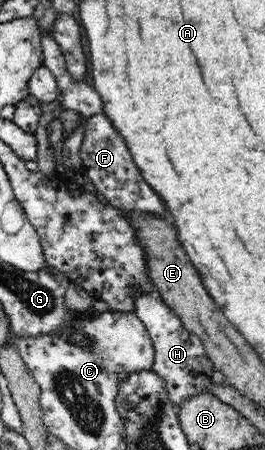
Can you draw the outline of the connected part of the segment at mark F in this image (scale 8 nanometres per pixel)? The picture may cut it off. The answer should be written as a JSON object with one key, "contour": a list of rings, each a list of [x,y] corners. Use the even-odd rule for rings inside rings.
{"contour":[[[104,113],[94,114],[86,119],[83,137],[79,146],[79,157],[82,161],[82,170],[95,185],[94,194],[96,196],[105,197],[108,203],[116,208],[136,210],[139,213],[147,212],[153,216],[161,216],[171,220],[171,213],[166,211],[162,199],[143,179],[124,139],[117,133]]]}

